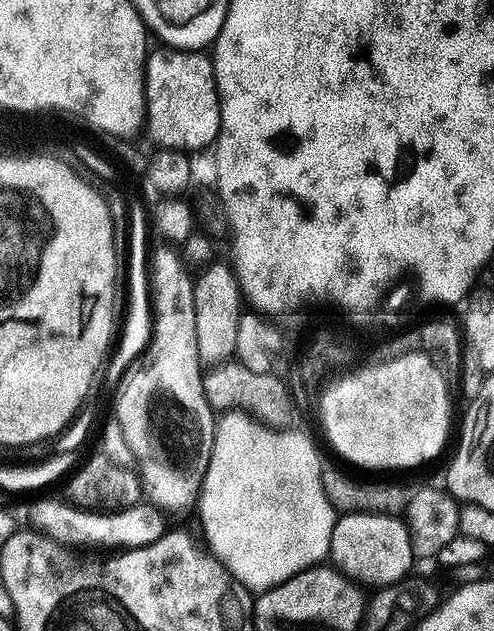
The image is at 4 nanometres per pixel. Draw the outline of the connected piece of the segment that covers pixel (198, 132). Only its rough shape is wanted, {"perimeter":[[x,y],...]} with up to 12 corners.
{"perimeter":[[153,48],[144,117],[161,149],[220,135],[211,56]]}

